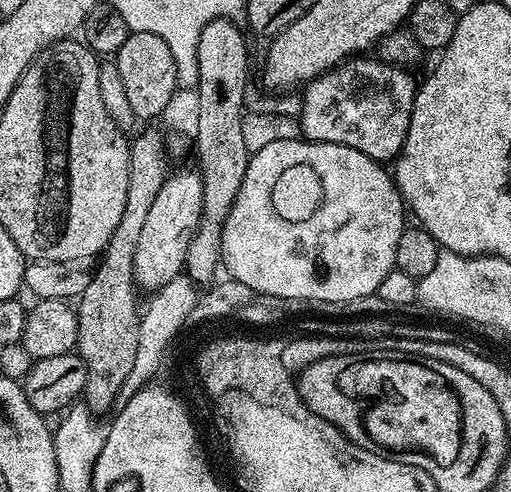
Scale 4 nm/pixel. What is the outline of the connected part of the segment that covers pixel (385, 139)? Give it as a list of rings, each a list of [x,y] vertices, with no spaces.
[[[352,57],[306,84],[297,127],[302,138],[313,143],[345,145],[370,159],[391,161],[403,150],[409,133],[417,79],[408,68],[367,58]]]

